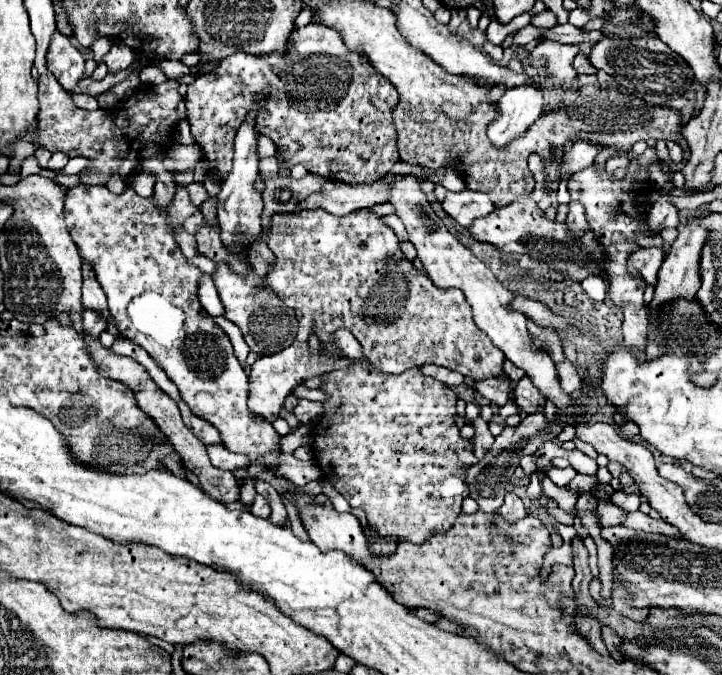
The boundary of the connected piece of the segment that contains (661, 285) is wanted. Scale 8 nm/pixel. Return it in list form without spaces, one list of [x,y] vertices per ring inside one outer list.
[[[700,216],[700,218],[694,218],[688,226],[678,226],[678,238],[676,238],[676,242],[672,244],[672,250],[670,250],[670,256],[664,260],[664,264],[662,264],[662,268],[660,268],[660,274],[658,274],[658,284],[656,284],[656,292],[654,292],[654,300],[652,300],[652,304],[650,304],[650,308],[658,308],[658,304],[666,304],[666,300],[678,300],[678,296],[682,296],[684,300],[690,300],[690,298],[694,298],[696,296],[696,292],[698,292],[698,288],[700,288],[700,276],[698,276],[698,266],[700,266],[700,252],[702,252],[702,246],[704,246],[704,242],[706,242],[706,230],[700,226],[700,220],[702,220],[704,216]]]

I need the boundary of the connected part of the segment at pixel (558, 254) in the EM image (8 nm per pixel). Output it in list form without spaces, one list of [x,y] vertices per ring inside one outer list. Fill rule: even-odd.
[[[530,194],[520,196],[516,202],[504,206],[504,208],[496,208],[490,216],[474,220],[468,226],[468,232],[474,240],[492,244],[494,248],[498,248],[502,252],[528,254],[534,260],[552,268],[554,272],[570,276],[574,282],[582,282],[584,278],[594,276],[594,272],[598,272],[598,270],[606,278],[604,264],[602,264],[602,246],[596,242],[594,234],[586,232],[586,236],[580,242],[570,238],[566,224],[556,222],[556,220],[552,220],[552,222],[546,220],[542,210],[538,208],[538,204],[532,202]]]

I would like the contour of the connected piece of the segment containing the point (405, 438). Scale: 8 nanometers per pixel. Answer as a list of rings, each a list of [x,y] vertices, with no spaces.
[[[362,358],[354,360],[354,368],[334,370],[334,372],[328,372],[328,374],[322,376],[322,380],[324,380],[322,390],[330,396],[330,400],[324,402],[324,416],[314,426],[314,432],[316,432],[316,436],[314,436],[314,458],[322,466],[324,478],[330,480],[330,484],[348,500],[348,504],[352,508],[362,508],[366,512],[366,518],[368,518],[368,524],[370,524],[372,530],[376,530],[384,538],[408,540],[408,542],[416,542],[416,544],[426,542],[426,540],[432,538],[432,534],[444,532],[454,524],[454,520],[460,514],[462,500],[466,498],[466,490],[468,490],[466,488],[466,470],[470,466],[478,464],[478,458],[472,452],[470,440],[464,440],[458,434],[458,426],[454,422],[458,398],[446,384],[442,384],[442,382],[438,382],[430,376],[424,376],[420,370],[406,370],[398,376],[382,376],[382,372],[374,372],[374,368],[366,368],[364,364],[358,364],[358,360],[362,360]]]

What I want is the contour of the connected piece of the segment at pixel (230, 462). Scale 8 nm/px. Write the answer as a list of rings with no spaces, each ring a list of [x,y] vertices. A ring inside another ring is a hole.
[[[210,444],[208,448],[208,456],[210,462],[220,468],[220,470],[236,470],[236,468],[244,468],[246,464],[246,456],[242,454],[232,454],[230,450],[226,450],[222,444]]]

